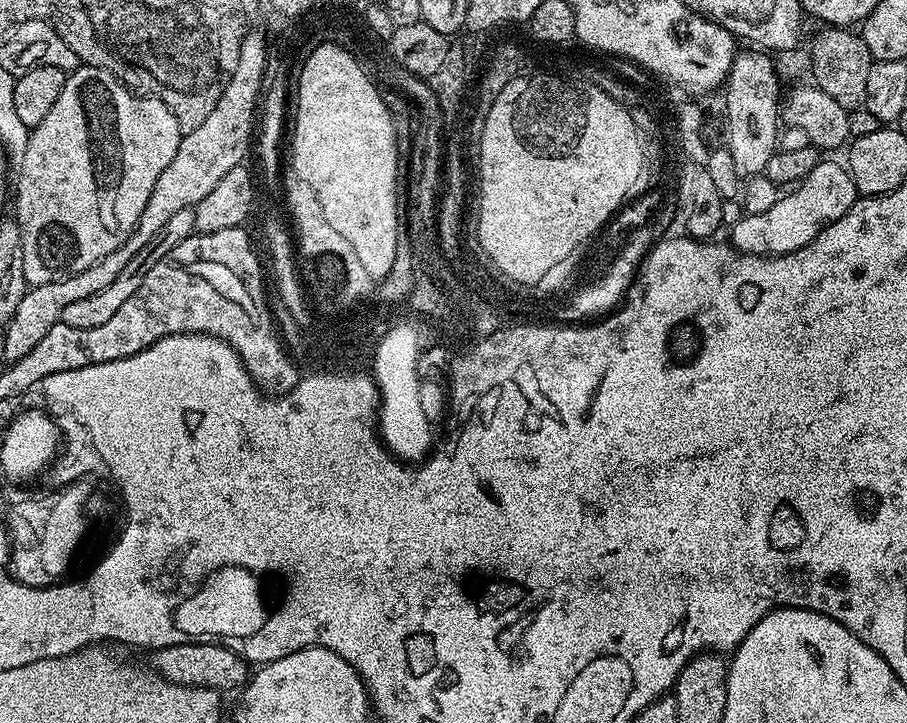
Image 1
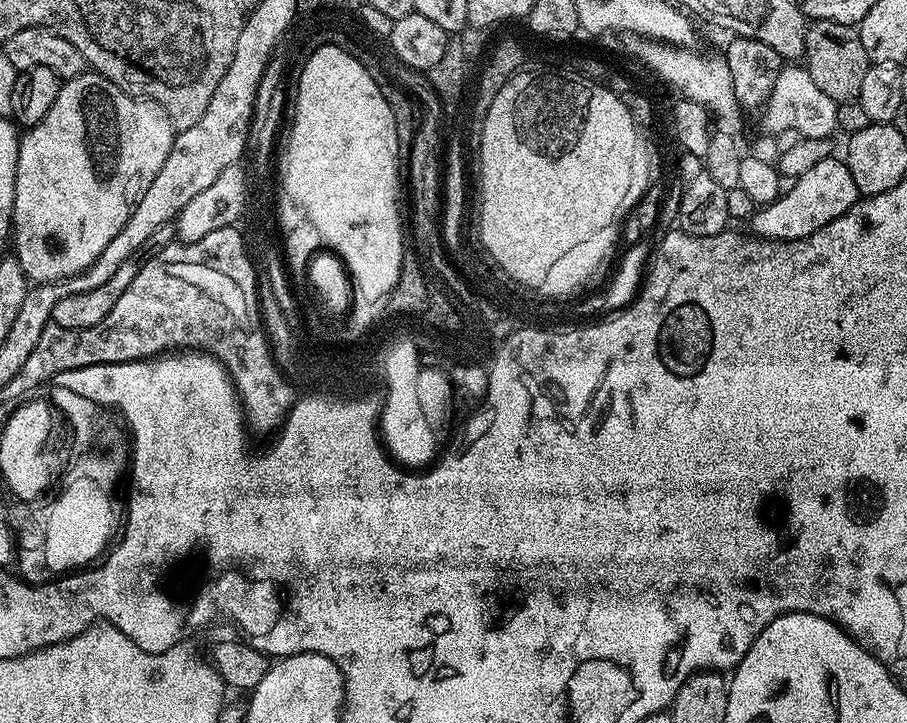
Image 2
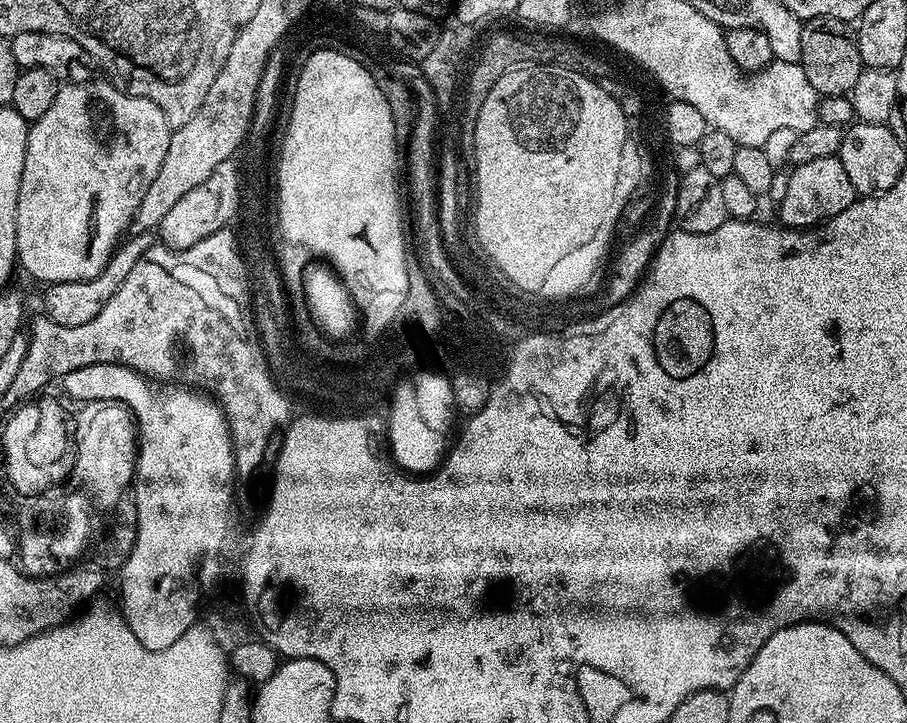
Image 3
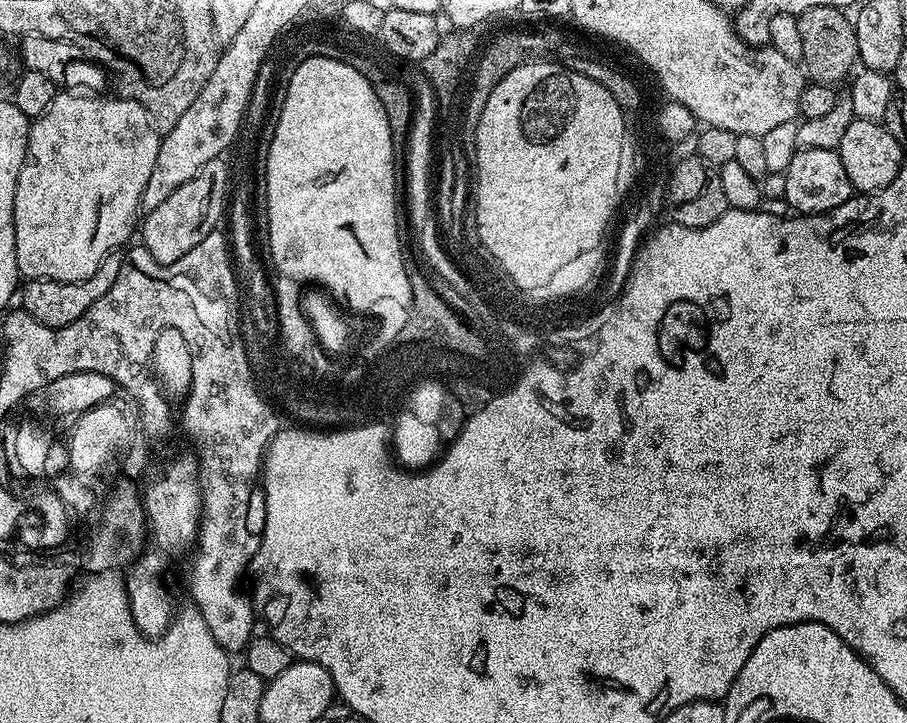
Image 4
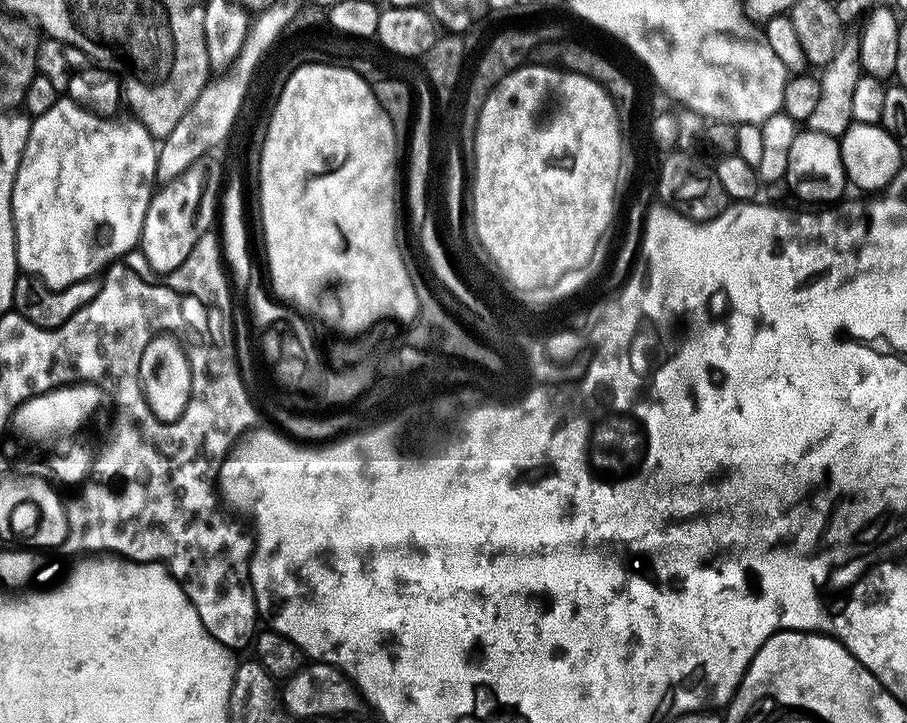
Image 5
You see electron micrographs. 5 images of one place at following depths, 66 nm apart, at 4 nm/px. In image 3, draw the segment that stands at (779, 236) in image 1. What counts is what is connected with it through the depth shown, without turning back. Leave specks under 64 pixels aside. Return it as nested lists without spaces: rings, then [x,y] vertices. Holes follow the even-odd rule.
[[[839,155],[814,158],[814,162],[802,162],[791,169],[784,197],[780,200],[779,223],[785,228],[814,228],[825,220],[834,218],[858,199],[850,177],[842,167]]]

